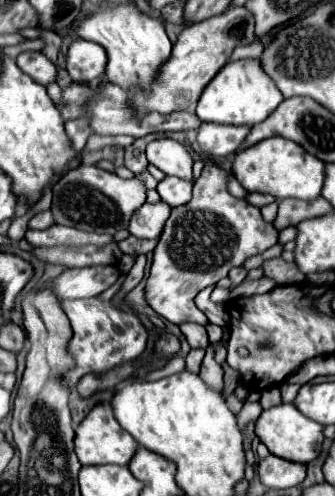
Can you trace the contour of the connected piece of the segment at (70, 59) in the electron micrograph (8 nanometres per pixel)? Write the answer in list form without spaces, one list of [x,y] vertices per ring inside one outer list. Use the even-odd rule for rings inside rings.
[[[76,39],[68,47],[66,69],[72,81],[90,83],[96,77],[102,77],[106,71],[106,51],[98,43],[90,43],[86,39]]]

